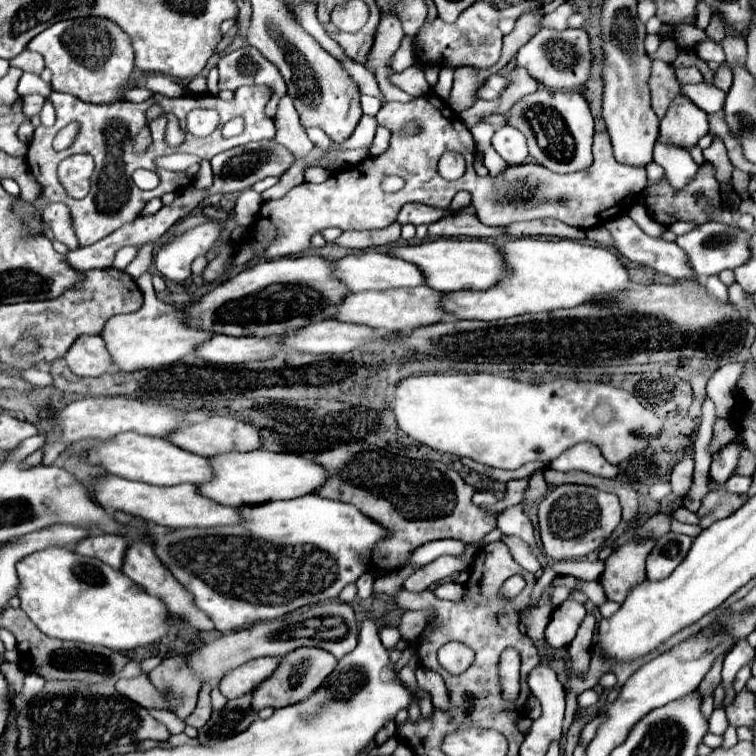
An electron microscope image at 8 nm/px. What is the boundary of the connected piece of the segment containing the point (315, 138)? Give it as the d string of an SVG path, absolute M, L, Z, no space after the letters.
M318 127L306 129L306 135L308 135L310 141L312 141L316 147L320 147L320 149L328 149L328 147L332 145L332 141L326 137L326 133L324 133L322 129L318 129Z

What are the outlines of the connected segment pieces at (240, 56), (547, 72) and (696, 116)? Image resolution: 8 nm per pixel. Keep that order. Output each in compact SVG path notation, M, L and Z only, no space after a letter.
M246 45L242 49L226 53L218 61L218 71L220 71L220 81L218 81L220 89L236 91L242 85L270 87L272 99L266 105L266 115L274 117L280 97L286 95L286 85L276 65L268 61L264 55L260 55L258 49L254 49L252 45Z
M540 29L526 45L520 47L514 65L526 69L532 79L540 81L540 85L552 91L570 91L582 87L590 79L592 71L590 35L584 29Z
M678 95L664 119L660 121L660 143L680 149L692 149L700 137L708 133L706 113L692 105L686 97Z

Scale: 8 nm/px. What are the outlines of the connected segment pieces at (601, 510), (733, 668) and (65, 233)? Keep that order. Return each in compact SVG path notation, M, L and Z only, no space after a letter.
M558 485L548 491L544 501L538 505L540 539L548 557L556 561L586 557L588 553L600 549L610 533L622 519L622 509L618 495L598 491L586 485Z
M740 639L736 643L736 647L724 657L724 665L722 665L722 683L726 687L726 705L734 699L734 691L732 691L732 679L736 677L736 673L748 665L748 661L754 659L754 649L748 645L746 639Z
M52 203L44 209L42 215L44 223L50 225L50 229L54 231L56 239L62 241L64 245L68 245L68 249L78 249L80 243L76 239L76 235L72 233L72 225L70 225L70 217L68 217L68 209L62 203Z

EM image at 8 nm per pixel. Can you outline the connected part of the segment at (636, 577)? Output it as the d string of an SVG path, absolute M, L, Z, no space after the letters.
M652 541L626 543L606 559L606 567L604 573L600 575L600 583L610 601L622 603L628 589L646 579L644 561L652 551L652 547L654 547Z

